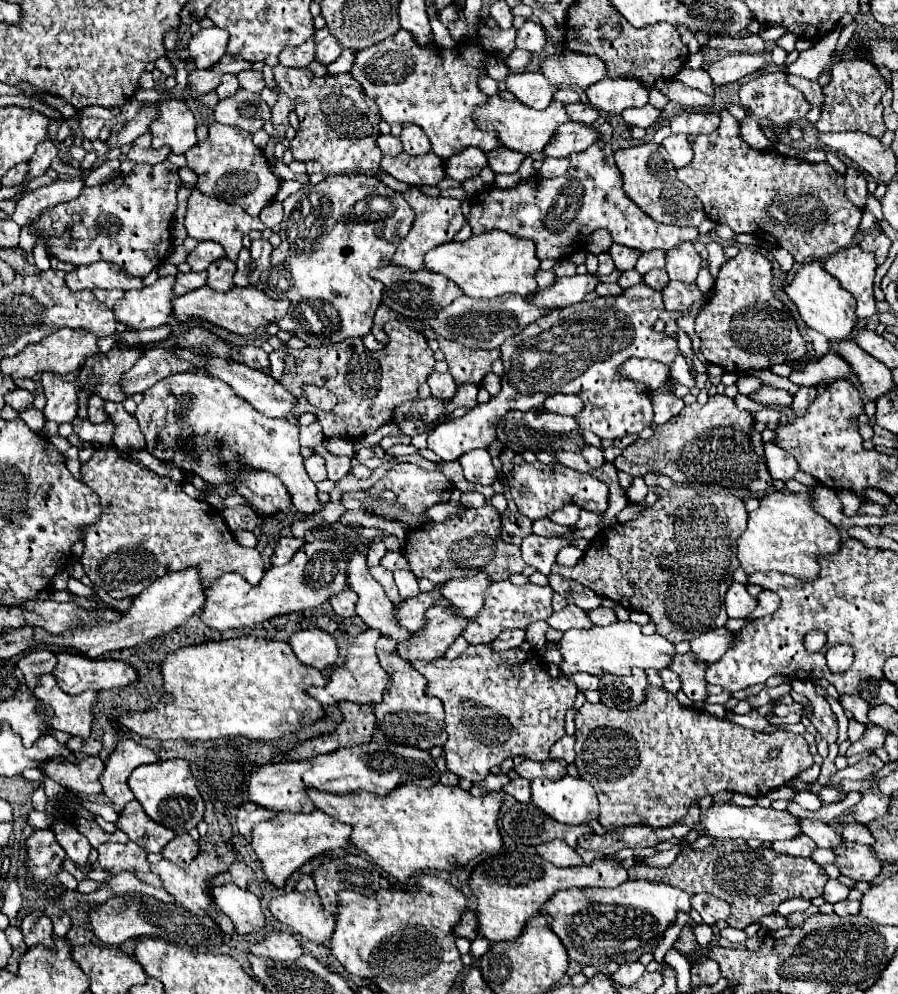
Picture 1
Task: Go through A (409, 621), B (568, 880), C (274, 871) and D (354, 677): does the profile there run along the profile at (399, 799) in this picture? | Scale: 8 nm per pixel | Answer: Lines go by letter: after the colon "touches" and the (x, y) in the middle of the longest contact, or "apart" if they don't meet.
A: apart
B: touches (498, 851)
C: touches (338, 820)
D: apart

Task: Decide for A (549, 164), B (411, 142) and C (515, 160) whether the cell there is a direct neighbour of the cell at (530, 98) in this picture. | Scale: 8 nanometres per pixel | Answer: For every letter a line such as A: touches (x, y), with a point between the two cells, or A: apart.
A: apart
B: apart
C: apart

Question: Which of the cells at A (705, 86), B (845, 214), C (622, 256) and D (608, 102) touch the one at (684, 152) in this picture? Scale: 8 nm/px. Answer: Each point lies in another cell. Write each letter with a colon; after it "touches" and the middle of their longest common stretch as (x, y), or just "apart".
A: apart
B: touches (693, 153)
C: apart
D: apart

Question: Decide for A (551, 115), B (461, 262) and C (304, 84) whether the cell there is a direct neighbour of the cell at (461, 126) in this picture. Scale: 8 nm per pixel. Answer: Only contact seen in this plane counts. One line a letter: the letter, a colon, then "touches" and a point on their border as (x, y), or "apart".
A: touches (482, 129)
B: apart
C: touches (365, 94)

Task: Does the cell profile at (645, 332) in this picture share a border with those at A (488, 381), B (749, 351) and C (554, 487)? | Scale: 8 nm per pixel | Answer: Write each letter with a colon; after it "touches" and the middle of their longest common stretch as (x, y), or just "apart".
A: touches (500, 386)
B: apart
C: apart

